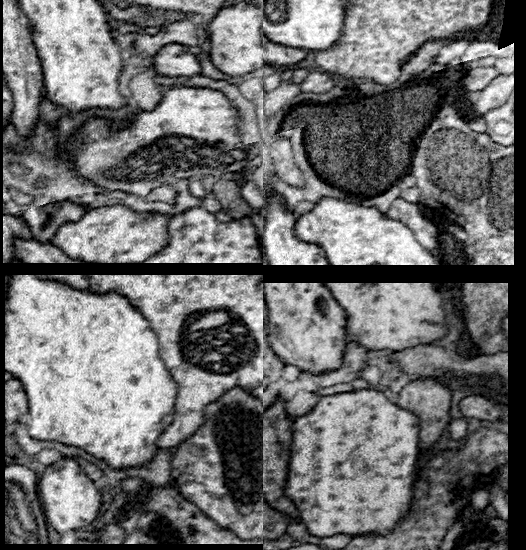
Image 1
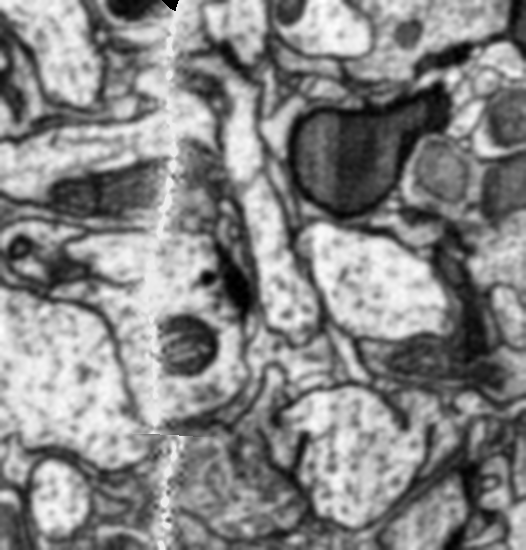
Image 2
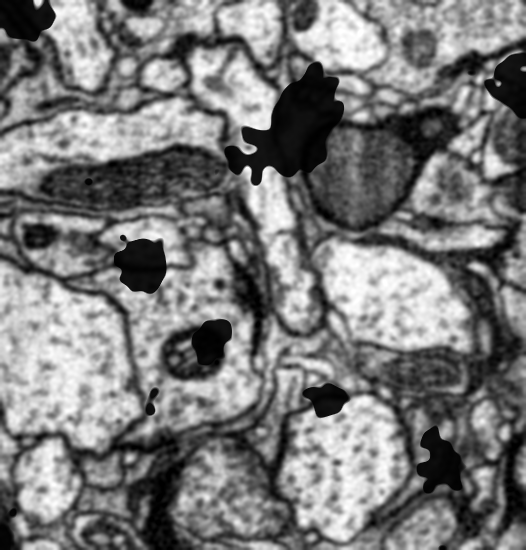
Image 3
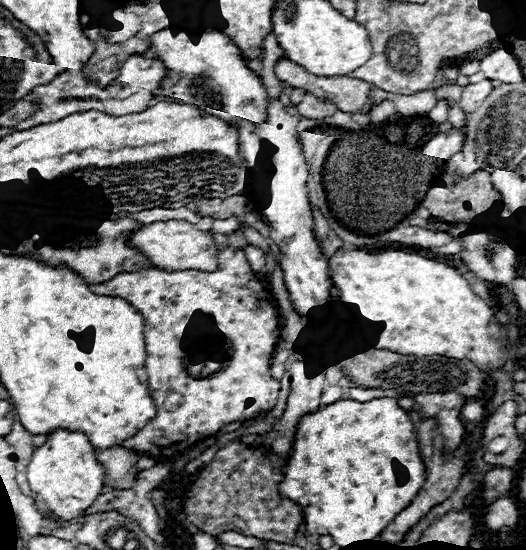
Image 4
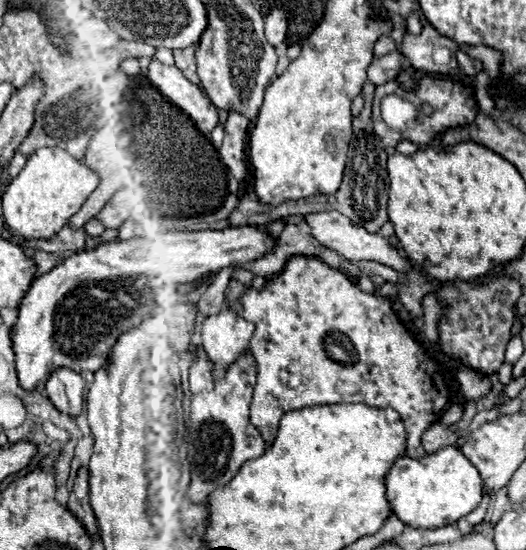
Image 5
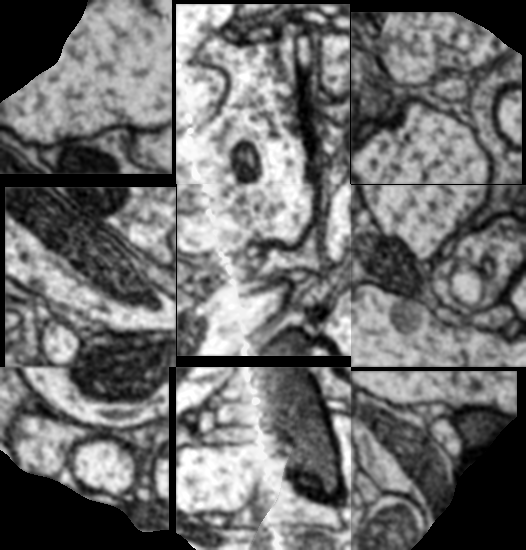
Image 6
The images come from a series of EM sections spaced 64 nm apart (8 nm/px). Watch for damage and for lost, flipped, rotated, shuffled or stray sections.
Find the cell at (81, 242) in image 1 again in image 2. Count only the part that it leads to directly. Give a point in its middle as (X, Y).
(123, 258)

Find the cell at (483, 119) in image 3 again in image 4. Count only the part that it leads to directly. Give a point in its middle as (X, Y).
(443, 146)

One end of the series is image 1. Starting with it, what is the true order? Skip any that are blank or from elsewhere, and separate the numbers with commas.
1, 2, 3, 4, 5, 6

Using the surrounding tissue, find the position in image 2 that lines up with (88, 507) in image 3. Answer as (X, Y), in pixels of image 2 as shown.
(101, 515)

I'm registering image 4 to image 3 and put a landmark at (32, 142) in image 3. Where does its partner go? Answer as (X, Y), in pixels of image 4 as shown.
(49, 145)

